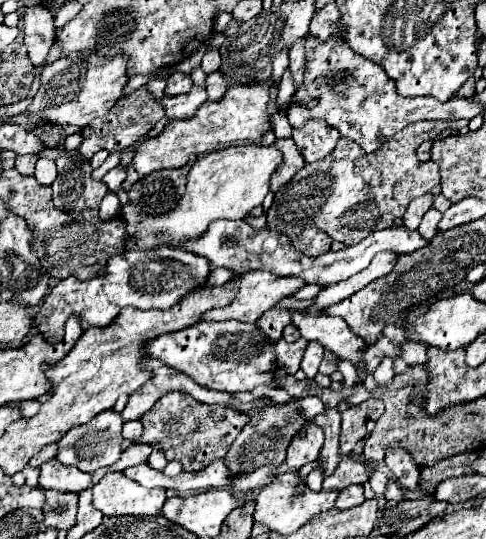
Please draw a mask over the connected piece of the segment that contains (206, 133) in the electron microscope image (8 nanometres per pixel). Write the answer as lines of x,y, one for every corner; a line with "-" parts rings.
267,80
265,84
253,84
253,86
229,86
221,100
217,102
207,100
199,106
195,116
187,120
173,120
163,128
159,136
145,138
139,144
139,148
135,150
133,162
129,166
123,166
127,172
123,190
129,192
137,180
141,180
143,176
147,176
153,170
183,168
191,154
207,154
213,150
221,150
239,140
259,142
261,136
267,130
271,130
271,124
267,118
269,86
271,86
271,80

